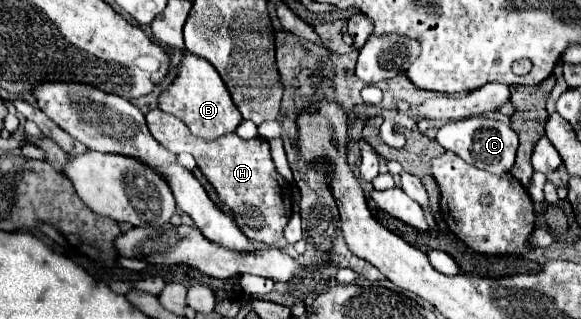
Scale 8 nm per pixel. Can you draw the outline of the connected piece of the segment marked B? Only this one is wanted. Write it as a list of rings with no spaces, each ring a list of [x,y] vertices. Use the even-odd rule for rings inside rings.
[[[185,51],[181,67],[179,67],[179,77],[173,81],[173,85],[161,93],[159,97],[159,109],[179,117],[193,135],[201,139],[219,139],[227,133],[233,133],[243,117],[239,115],[239,109],[233,105],[233,99],[225,87],[225,83],[219,79],[219,73],[215,67],[211,67],[207,61],[201,57],[195,57]]]

